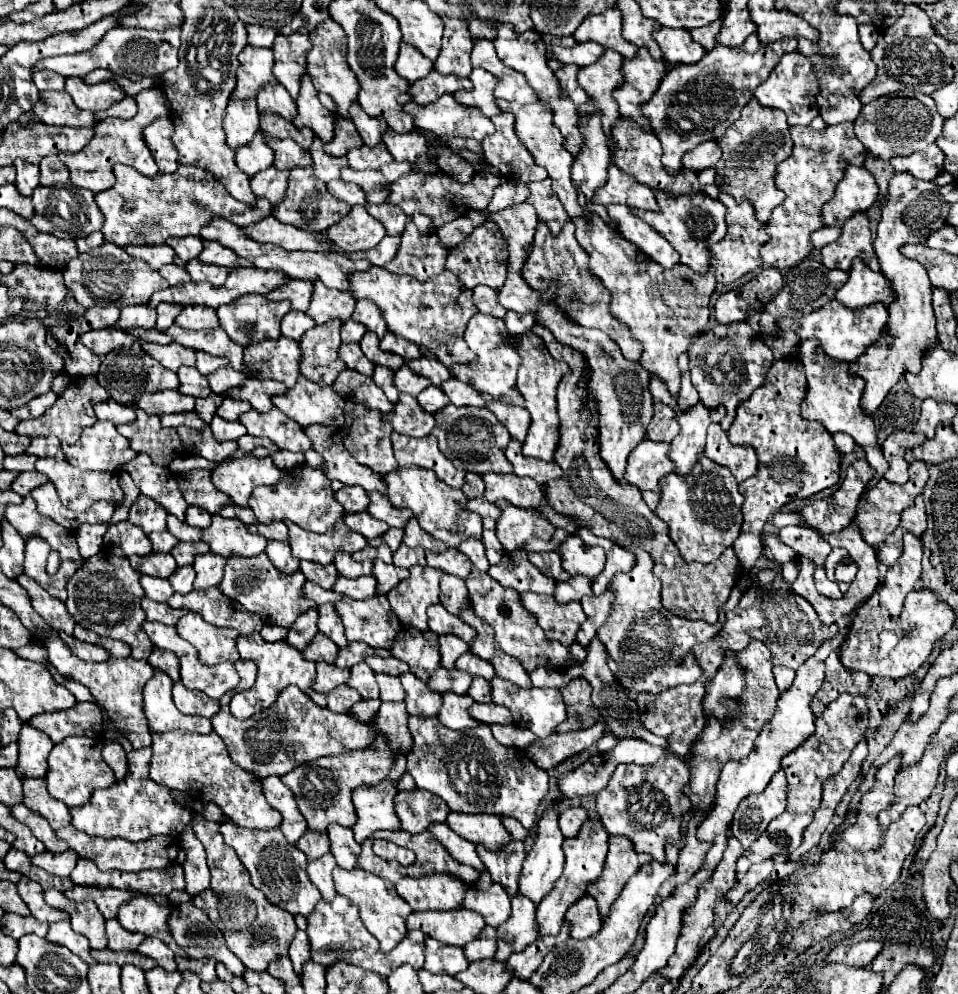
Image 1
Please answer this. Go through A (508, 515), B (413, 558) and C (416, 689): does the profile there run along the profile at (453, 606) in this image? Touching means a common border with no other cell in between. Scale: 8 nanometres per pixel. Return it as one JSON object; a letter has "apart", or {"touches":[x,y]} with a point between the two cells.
{"A":"apart","B":"apart","C":"apart"}

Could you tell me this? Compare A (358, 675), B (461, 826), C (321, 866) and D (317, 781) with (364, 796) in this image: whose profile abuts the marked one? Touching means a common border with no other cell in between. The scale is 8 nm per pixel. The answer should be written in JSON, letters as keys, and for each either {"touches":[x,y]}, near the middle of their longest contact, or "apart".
{"A":"apart","B":"apart","C":"apart","D":{"touches":[367,785]}}

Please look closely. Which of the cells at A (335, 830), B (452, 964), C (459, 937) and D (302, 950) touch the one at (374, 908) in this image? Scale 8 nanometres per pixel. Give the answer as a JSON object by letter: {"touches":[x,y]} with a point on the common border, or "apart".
{"A":{"touches":[346,868]},"B":"apart","C":{"touches":[405,920]},"D":"apart"}

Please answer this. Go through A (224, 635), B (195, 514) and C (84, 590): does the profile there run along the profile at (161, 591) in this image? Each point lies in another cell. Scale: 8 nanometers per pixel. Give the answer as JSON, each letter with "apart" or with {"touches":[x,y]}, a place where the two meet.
{"A":"apart","B":"apart","C":{"touches":[142,586]}}

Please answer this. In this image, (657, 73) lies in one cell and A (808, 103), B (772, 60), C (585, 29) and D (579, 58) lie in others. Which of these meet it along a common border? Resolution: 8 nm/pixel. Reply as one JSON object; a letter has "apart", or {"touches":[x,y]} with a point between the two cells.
{"A":"apart","B":{"touches":[646,102]},"C":{"touches":[633,58]},"D":"apart"}

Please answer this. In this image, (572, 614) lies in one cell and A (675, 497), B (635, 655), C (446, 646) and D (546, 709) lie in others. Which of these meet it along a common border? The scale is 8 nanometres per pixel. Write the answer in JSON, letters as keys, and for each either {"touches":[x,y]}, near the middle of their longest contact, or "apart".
{"A":"apart","B":"apart","C":"apart","D":"apart"}

